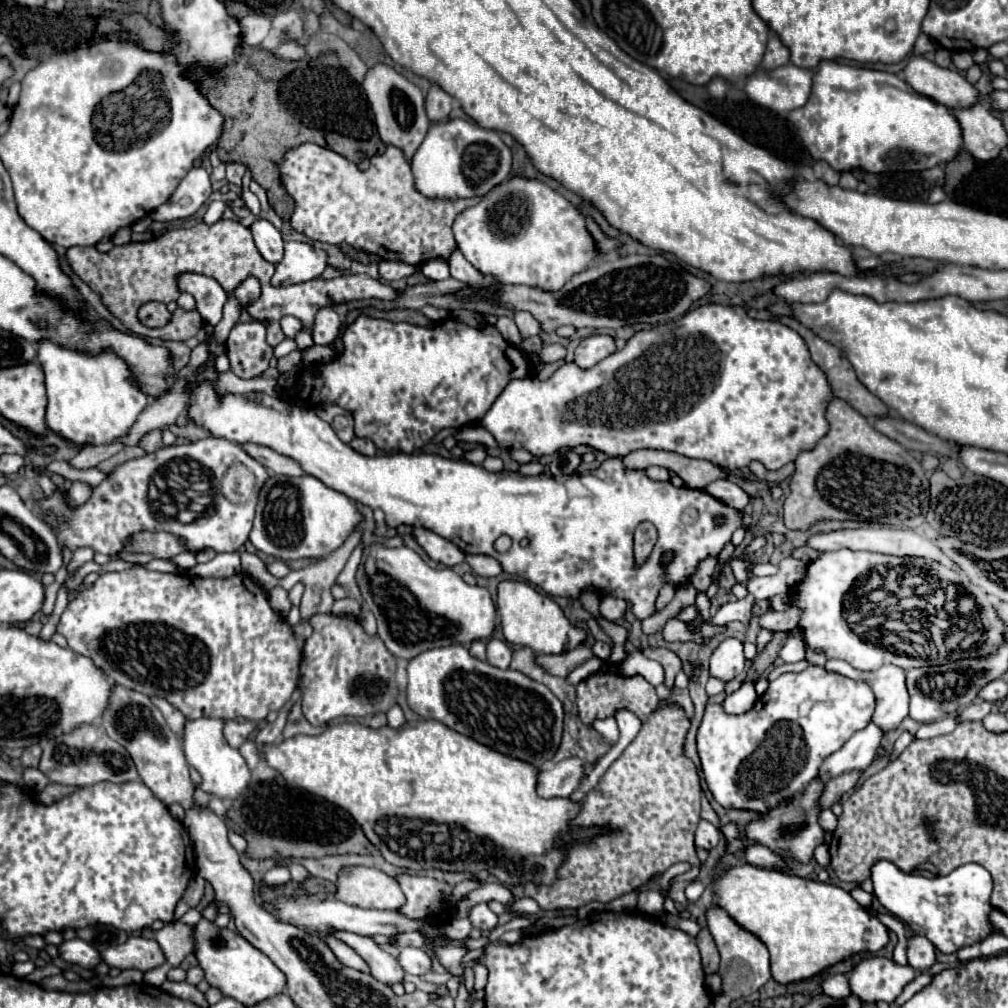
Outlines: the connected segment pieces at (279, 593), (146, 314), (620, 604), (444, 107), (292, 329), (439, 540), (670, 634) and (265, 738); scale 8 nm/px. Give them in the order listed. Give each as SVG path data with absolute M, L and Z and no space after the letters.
M275 587L269 591L269 603L273 607L273 611L277 611L279 615L287 615L291 609L291 601L289 601L289 593L283 587Z
M147 301L139 307L139 313L137 313L139 321L145 325L145 327L163 327L167 323L165 319L165 305L159 303L159 301Z
M603 595L601 597L599 611L601 611L603 619L607 619L607 621L619 621L625 615L625 609L627 609L627 603L623 599L613 597L613 595Z
M431 83L429 91L427 91L427 97L425 97L425 107L427 107L429 121L439 123L451 111L451 95L445 93L437 83Z
M283 317L281 319L281 327L285 329L285 335L287 337L295 337L295 333L301 331L303 325L301 325L301 321L297 317Z
M423 527L413 529L413 537L427 551L427 555L431 559L435 559L435 561L439 561L439 563L443 563L447 567L453 567L453 565L457 565L457 563L461 563L465 559L465 553L457 545L449 543L449 539L437 535L437 533L429 531L429 529L423 529Z
M671 619L663 629L663 639L683 639L685 637L683 631L687 631L687 625L677 619Z
M297 685L297 689L295 689L295 693L293 693L293 697L289 699L289 703L279 711L279 717L277 717L277 721L273 721L273 723L267 723L259 733L257 733L257 739L255 739L255 743L257 745L263 745L263 743L275 743L277 739L281 739L281 731L283 731L283 727L285 727L285 721L287 721L287 715L289 715L289 711L291 711L291 707L297 703L301 699L301 689L299 689L299 685Z

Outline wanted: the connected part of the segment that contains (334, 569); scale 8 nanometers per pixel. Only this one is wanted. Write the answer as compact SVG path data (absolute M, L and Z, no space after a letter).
M355 527L351 531L351 535L345 539L345 543L341 547L337 547L333 553L329 553L327 557L321 557L317 563L299 569L299 571L291 571L285 579L299 579L299 583L303 583L305 593L301 599L301 617L303 621L307 621L313 613L321 613L321 611L331 611L333 605L333 597L331 597L331 585L335 583L337 575L341 573L343 565L347 563L351 551L359 545L363 537L363 529Z

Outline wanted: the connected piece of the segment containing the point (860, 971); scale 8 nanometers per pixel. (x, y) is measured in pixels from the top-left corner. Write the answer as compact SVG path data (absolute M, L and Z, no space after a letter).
M867 957L853 965L849 973L849 989L863 1003L893 1003L903 987L915 977L913 967L901 967L885 957Z

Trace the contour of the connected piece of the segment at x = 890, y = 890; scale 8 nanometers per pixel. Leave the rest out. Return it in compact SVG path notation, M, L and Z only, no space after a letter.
M881 861L873 865L871 879L879 903L895 917L911 925L917 935L927 937L945 955L973 943L981 943L995 933L995 927L989 921L989 911L993 911L993 905L989 901L993 891L993 879L989 871L977 863L967 863L945 877L929 879L923 875L897 871L893 863Z

